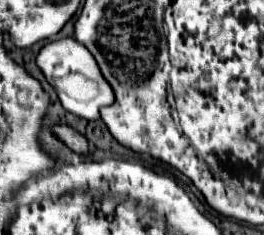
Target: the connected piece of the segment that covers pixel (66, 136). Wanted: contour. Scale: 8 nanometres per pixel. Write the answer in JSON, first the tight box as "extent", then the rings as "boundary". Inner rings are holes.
{"extent":[50,125,88,153],"boundary":[[[54,125],[54,127],[50,127],[50,131],[56,139],[60,139],[64,145],[68,145],[68,149],[72,149],[74,153],[86,153],[88,151],[88,141],[78,131],[74,131],[72,127]]]}

